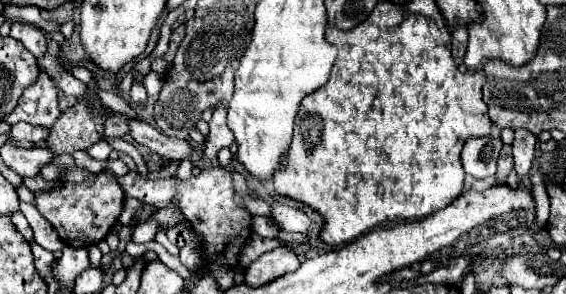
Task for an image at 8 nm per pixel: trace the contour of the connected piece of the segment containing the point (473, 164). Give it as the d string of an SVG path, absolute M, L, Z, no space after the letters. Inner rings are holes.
M493 135L467 139L463 153L461 153L465 173L473 175L475 179L495 175L497 157L501 153L501 147L503 147L503 141L499 137L493 137Z

